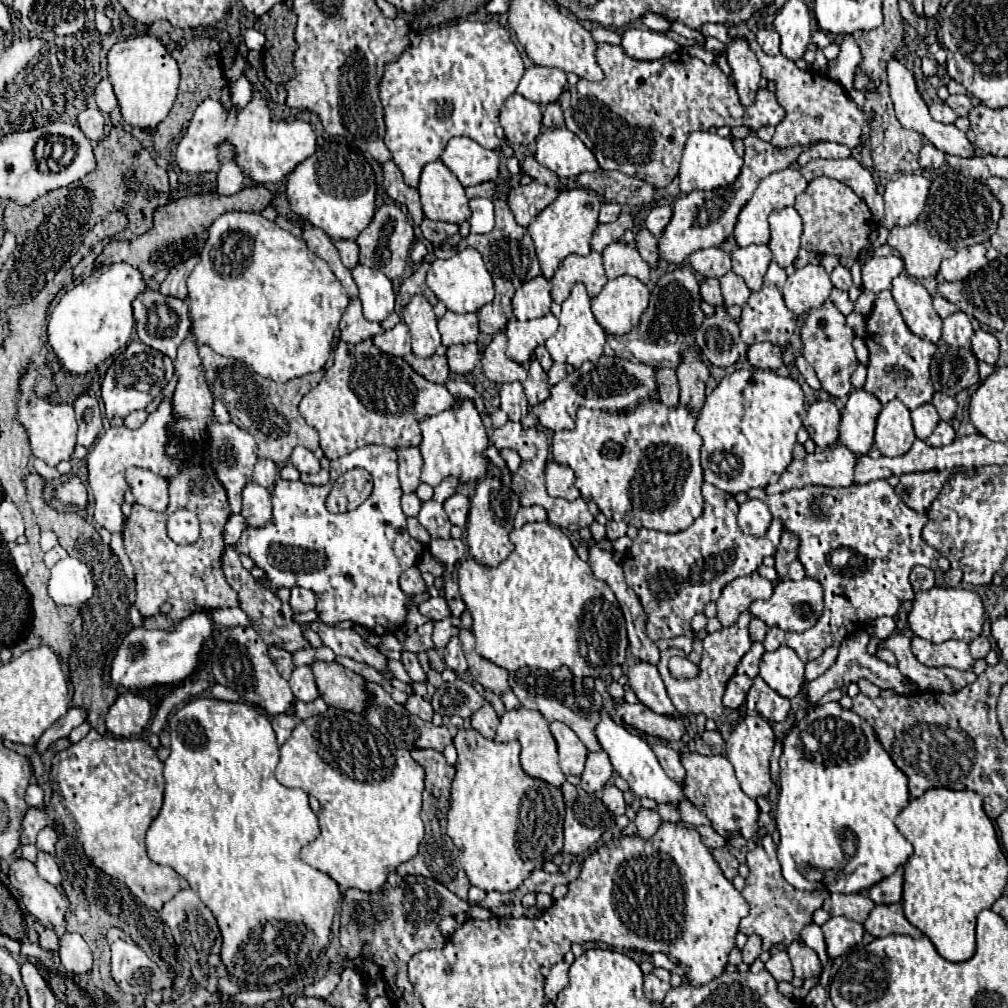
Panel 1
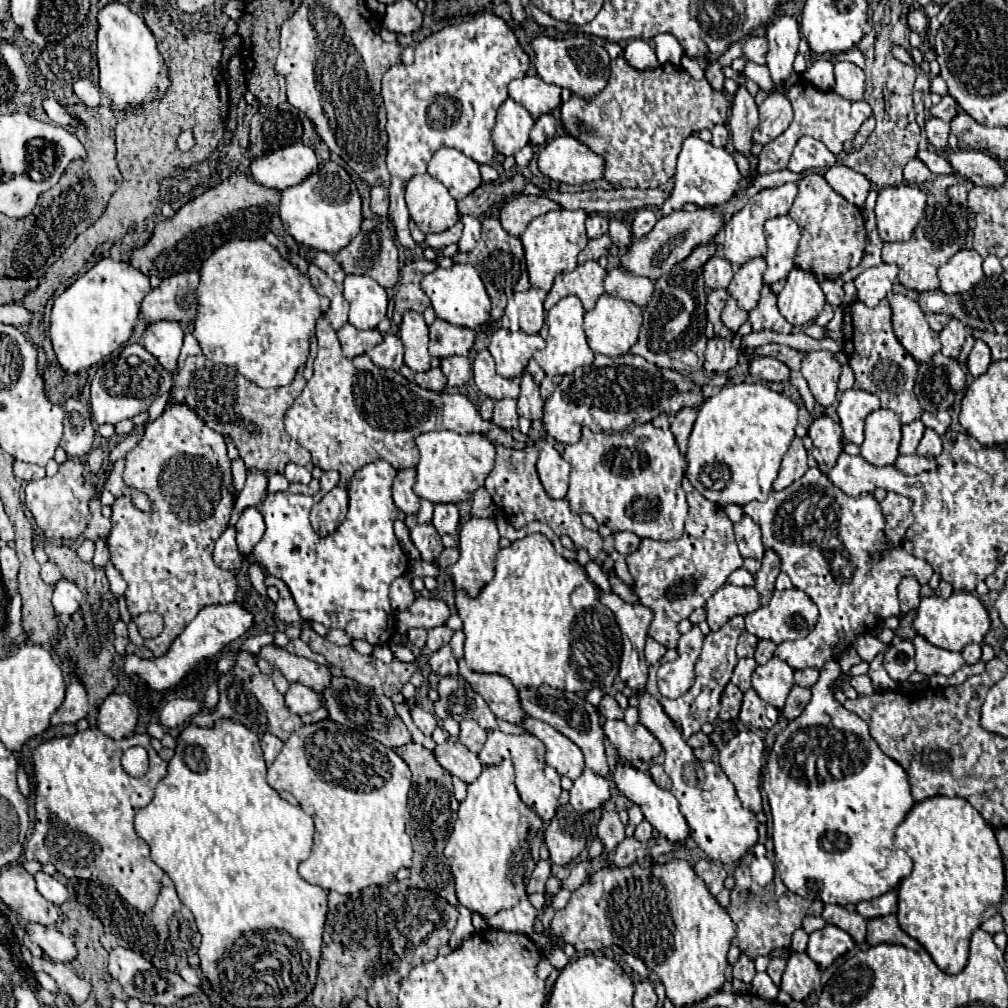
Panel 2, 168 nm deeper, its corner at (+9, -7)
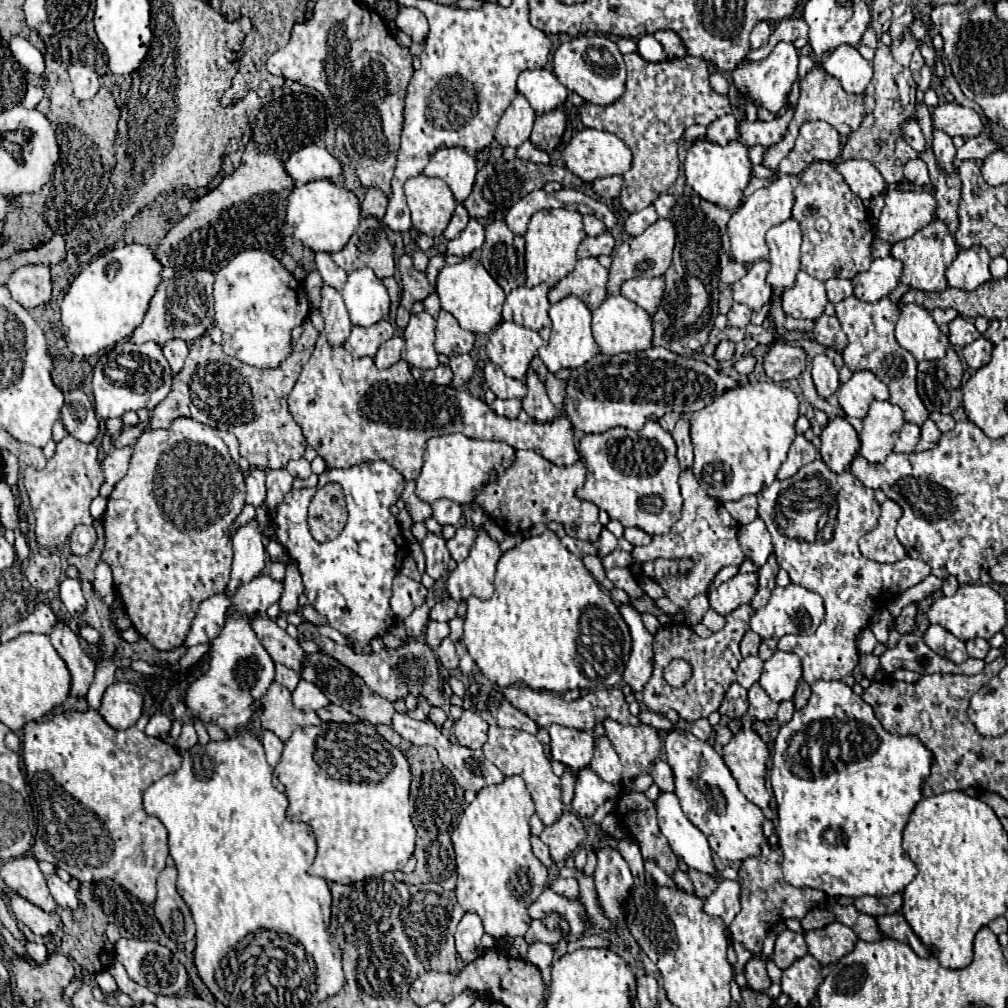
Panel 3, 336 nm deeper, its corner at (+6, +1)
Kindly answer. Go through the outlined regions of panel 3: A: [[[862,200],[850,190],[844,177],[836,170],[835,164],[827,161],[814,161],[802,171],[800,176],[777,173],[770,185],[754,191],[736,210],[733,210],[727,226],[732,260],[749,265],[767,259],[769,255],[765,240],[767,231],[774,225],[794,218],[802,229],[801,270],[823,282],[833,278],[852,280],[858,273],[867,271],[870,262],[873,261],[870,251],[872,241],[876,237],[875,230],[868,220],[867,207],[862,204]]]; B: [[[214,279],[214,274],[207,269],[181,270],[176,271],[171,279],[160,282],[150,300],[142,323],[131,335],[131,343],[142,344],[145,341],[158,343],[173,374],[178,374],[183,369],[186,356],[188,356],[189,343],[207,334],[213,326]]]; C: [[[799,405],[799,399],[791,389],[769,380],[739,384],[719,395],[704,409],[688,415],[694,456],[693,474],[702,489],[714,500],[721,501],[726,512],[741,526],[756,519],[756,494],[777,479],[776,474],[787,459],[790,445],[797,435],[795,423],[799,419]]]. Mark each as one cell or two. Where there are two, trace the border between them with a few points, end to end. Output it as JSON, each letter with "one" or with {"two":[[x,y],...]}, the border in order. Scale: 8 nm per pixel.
{"A":{"two":[[799,176],[798,184],[793,189],[794,202],[790,212],[791,217]]},"B":{"two":[[188,343],[182,339],[171,339],[161,345]]},"C":{"two":[[755,496],[753,494],[745,494],[736,500],[725,500],[722,503]]}}

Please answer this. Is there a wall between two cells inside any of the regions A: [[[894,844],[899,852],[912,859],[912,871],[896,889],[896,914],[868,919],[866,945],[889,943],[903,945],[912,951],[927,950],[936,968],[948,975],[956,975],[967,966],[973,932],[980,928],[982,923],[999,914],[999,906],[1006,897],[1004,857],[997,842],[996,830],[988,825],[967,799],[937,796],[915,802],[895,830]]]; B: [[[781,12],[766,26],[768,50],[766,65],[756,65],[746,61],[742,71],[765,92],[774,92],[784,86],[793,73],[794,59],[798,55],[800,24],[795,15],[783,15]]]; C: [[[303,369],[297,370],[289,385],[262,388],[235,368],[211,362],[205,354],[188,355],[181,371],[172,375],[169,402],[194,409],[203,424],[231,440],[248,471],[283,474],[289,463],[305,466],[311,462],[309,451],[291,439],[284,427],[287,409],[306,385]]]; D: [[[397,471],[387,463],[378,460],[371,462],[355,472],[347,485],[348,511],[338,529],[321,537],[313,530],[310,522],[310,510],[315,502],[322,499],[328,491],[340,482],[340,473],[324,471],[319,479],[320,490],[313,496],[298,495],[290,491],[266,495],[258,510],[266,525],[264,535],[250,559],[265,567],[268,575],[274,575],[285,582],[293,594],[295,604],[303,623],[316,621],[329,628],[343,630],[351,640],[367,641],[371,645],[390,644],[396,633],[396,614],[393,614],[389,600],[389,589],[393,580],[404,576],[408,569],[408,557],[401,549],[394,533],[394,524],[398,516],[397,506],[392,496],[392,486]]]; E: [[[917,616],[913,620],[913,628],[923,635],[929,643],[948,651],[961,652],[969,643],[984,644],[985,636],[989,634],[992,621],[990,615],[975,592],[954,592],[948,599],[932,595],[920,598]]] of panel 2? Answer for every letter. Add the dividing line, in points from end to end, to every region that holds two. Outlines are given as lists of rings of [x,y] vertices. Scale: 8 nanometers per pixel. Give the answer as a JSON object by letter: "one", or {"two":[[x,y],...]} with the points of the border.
{"A":{"two":[[896,914],[898,924],[924,949]]},"B":{"two":[[766,65],[770,79],[778,88]]},"C":"one","D":"one","E":"one"}

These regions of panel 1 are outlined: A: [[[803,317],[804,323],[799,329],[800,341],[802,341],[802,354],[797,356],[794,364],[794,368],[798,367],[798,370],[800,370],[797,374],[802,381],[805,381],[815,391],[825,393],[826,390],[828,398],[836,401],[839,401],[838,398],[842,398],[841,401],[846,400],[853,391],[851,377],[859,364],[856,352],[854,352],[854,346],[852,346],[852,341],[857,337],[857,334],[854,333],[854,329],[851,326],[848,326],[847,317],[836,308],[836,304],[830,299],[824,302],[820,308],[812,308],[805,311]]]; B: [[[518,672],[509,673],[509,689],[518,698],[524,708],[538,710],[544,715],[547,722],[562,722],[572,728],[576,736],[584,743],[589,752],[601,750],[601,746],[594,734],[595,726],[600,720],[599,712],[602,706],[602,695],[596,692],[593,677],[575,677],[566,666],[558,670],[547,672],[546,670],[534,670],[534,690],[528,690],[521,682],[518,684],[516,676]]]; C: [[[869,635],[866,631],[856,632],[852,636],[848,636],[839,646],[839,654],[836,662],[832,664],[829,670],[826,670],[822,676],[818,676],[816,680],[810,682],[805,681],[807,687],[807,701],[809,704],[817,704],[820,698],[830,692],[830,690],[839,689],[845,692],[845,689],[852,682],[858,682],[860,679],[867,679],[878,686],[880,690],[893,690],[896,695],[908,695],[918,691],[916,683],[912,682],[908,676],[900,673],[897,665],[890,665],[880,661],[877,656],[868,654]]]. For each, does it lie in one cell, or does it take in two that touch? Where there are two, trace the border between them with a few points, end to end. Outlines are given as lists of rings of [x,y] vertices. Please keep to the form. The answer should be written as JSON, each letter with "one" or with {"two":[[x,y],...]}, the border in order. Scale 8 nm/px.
{"A":{"two":[[801,354],[814,370],[822,391]]},"B":"one","C":"one"}

